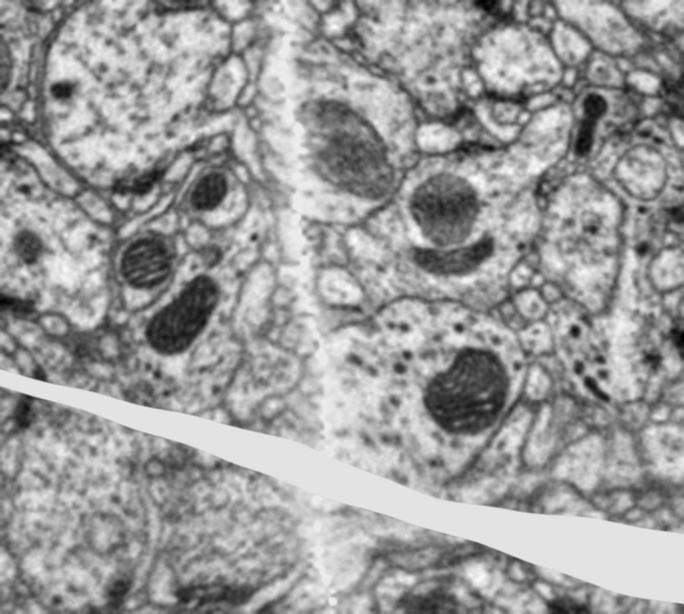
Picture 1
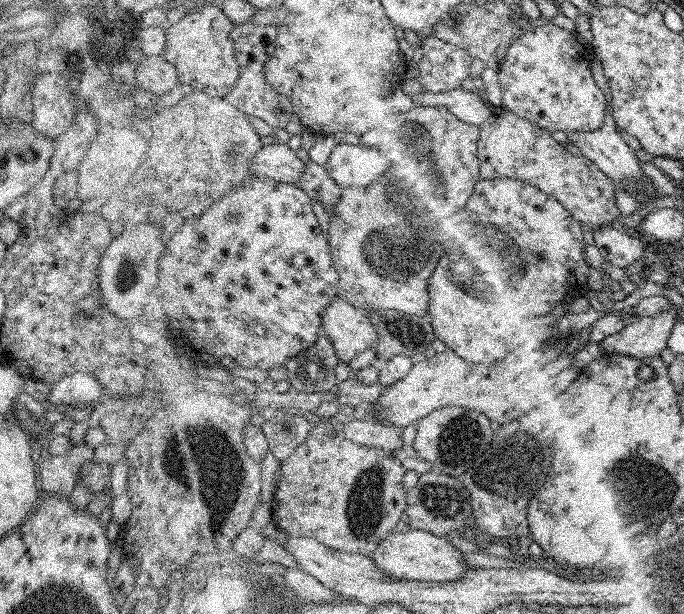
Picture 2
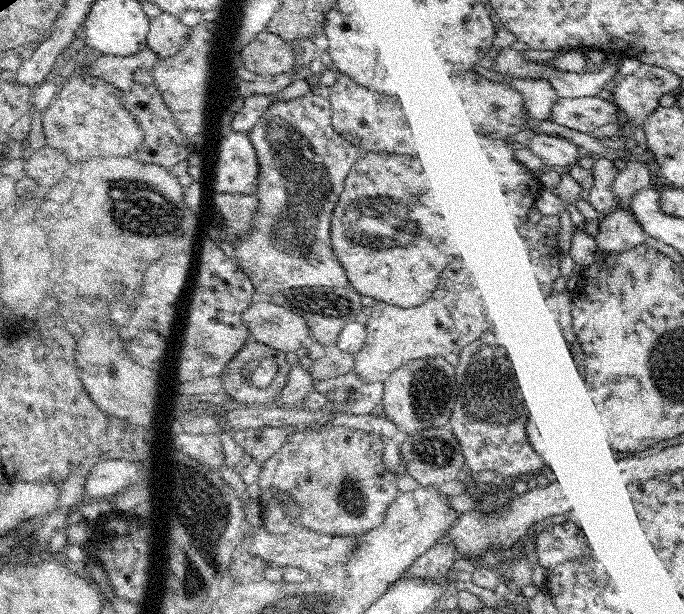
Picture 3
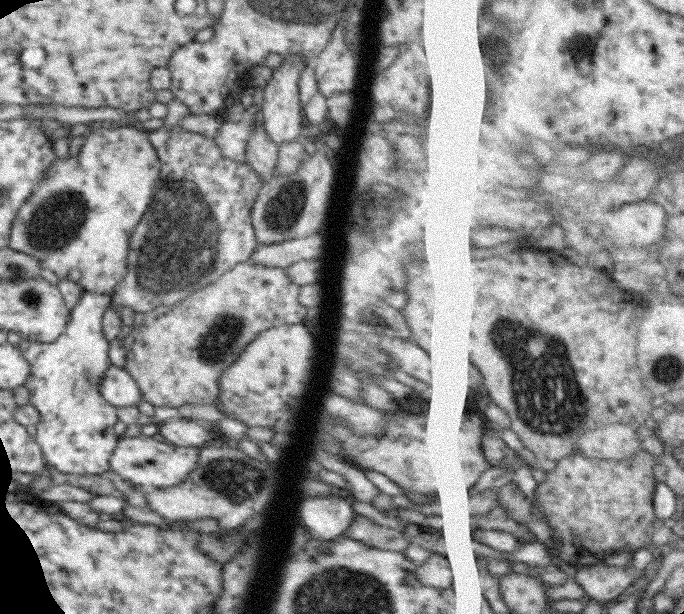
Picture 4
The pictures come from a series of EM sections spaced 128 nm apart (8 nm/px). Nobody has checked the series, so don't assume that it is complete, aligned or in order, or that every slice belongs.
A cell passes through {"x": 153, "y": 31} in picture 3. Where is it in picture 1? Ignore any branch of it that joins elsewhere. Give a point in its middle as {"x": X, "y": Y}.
{"x": 669, "y": 269}

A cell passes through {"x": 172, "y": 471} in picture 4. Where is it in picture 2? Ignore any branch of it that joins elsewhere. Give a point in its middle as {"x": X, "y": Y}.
{"x": 669, "y": 224}

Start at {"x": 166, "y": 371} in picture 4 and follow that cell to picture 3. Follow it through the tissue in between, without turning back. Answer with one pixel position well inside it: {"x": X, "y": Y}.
{"x": 470, "y": 299}

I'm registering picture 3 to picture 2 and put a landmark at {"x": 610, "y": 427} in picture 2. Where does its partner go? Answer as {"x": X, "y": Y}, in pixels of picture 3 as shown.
{"x": 628, "y": 313}

